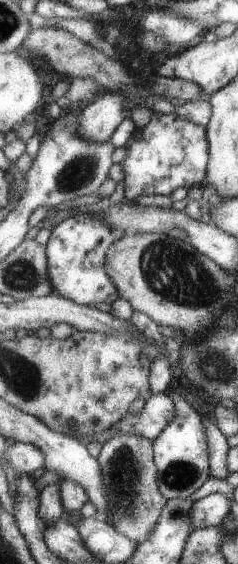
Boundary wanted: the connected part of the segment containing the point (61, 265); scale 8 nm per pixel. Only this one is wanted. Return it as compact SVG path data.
M79 214L52 231L48 243L49 276L55 294L74 300L79 304L94 307L98 303L109 303L119 300L121 293L115 280L107 270L107 254L115 242L125 238L123 228L111 228L103 222L99 214Z

